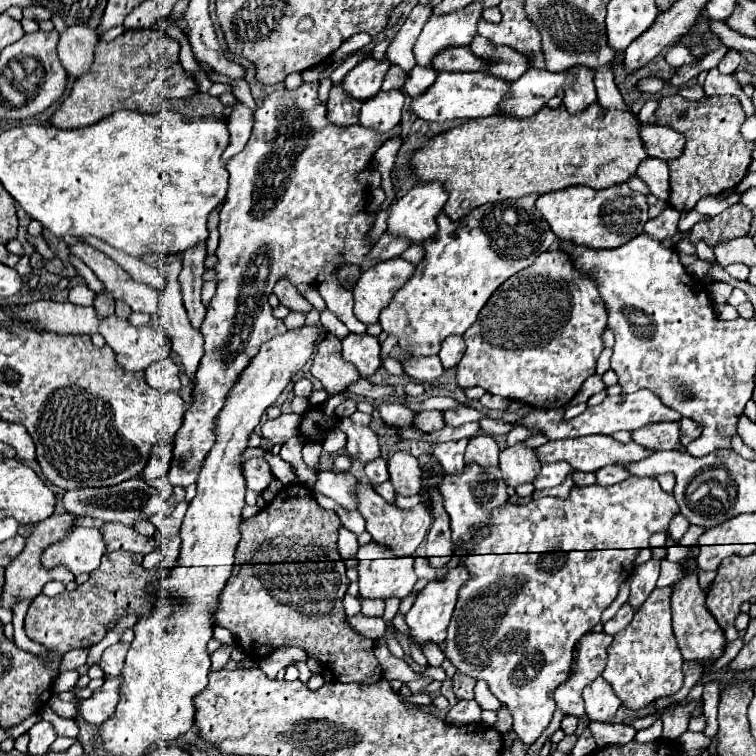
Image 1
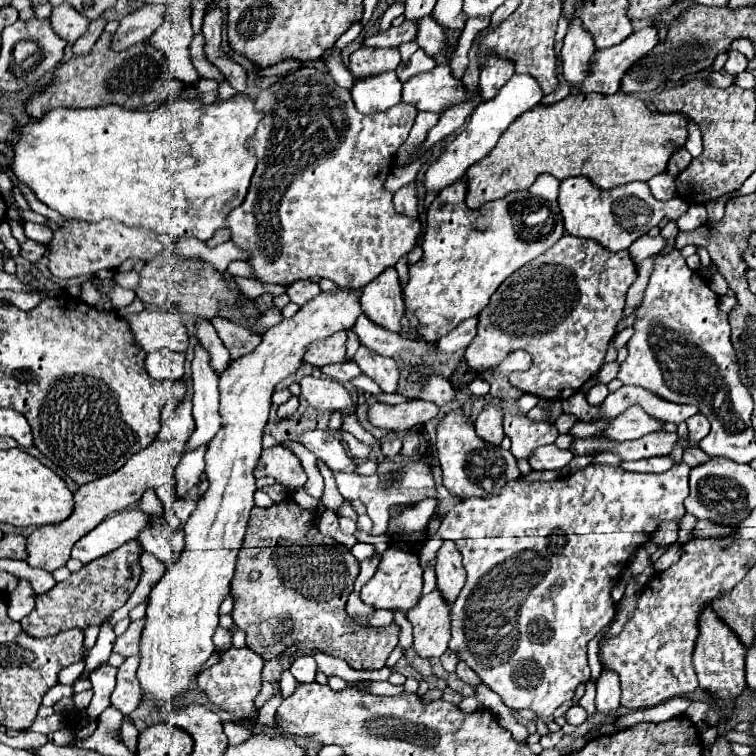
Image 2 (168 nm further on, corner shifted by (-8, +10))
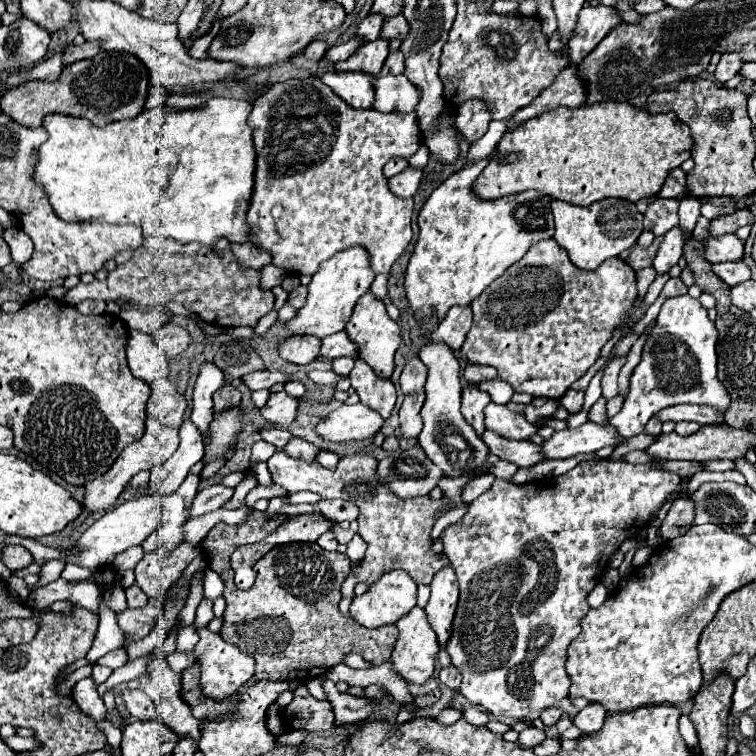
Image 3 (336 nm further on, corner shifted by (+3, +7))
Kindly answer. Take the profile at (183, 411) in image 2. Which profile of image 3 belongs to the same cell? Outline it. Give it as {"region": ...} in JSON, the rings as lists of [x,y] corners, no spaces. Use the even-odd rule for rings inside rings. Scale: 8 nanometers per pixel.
{"region":[[[159,379],[151,385],[153,393],[147,405],[147,413],[167,427],[181,427],[183,413],[187,407],[185,397],[169,379]]]}

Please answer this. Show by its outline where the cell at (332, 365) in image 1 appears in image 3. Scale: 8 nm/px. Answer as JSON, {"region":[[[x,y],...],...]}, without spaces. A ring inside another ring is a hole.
{"region":[[[295,335],[279,345],[279,355],[295,365],[307,365],[321,357],[321,339],[311,335]]]}

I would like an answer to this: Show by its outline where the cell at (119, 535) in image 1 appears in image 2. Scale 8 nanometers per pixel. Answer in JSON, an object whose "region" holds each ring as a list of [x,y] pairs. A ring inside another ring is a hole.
{"region":[[[152,524],[148,532],[140,532],[140,544],[144,546],[146,552],[156,556],[164,566],[172,566],[180,558],[180,544],[178,540],[182,538],[182,550],[184,550],[184,532],[180,530],[170,530],[166,524]]]}

